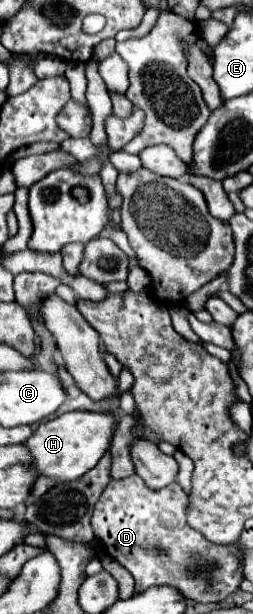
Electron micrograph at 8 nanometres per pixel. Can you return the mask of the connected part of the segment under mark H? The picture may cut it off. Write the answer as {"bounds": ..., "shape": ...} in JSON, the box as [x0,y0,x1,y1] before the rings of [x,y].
{"bounds":[24,412,112,482],"shape":[[[68,412],[58,418],[42,422],[32,436],[24,442],[32,456],[32,472],[38,476],[48,476],[56,482],[78,480],[90,468],[98,464],[98,460],[108,450],[108,440],[112,432],[112,416],[108,414],[94,414],[94,412]]]}

